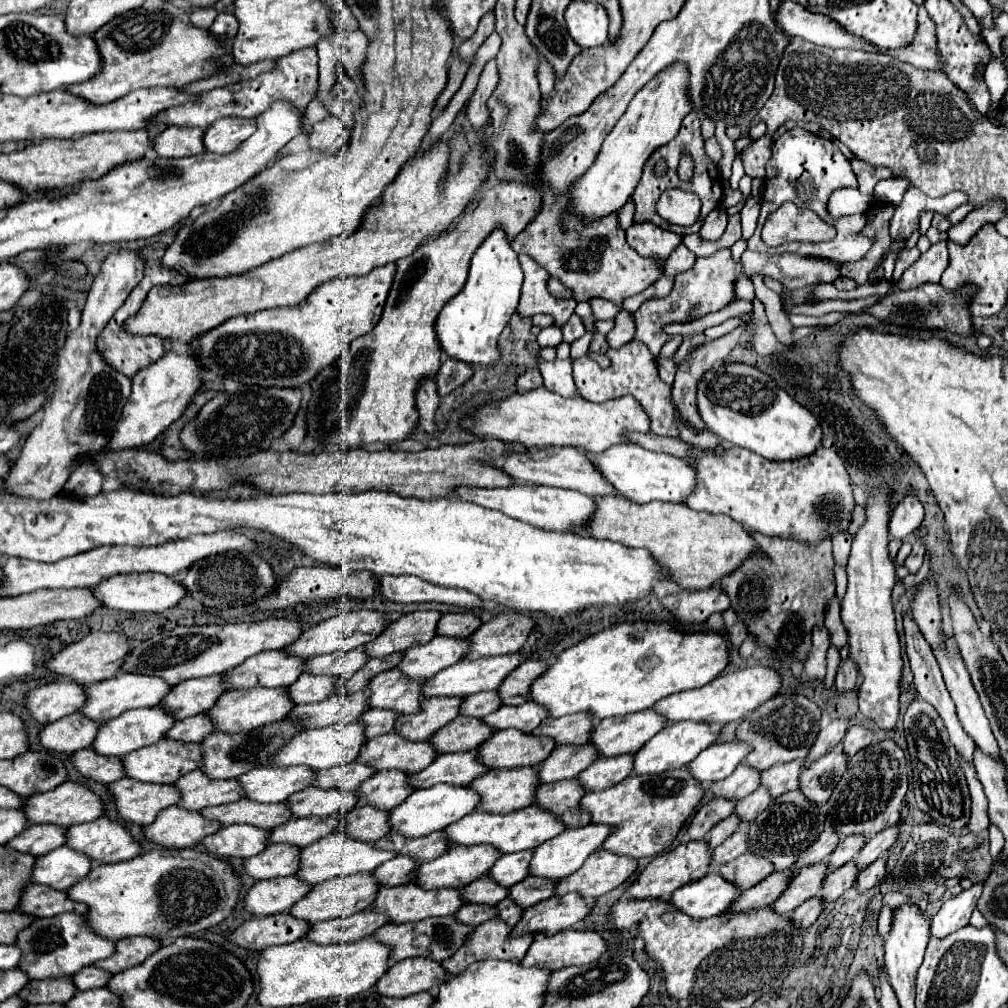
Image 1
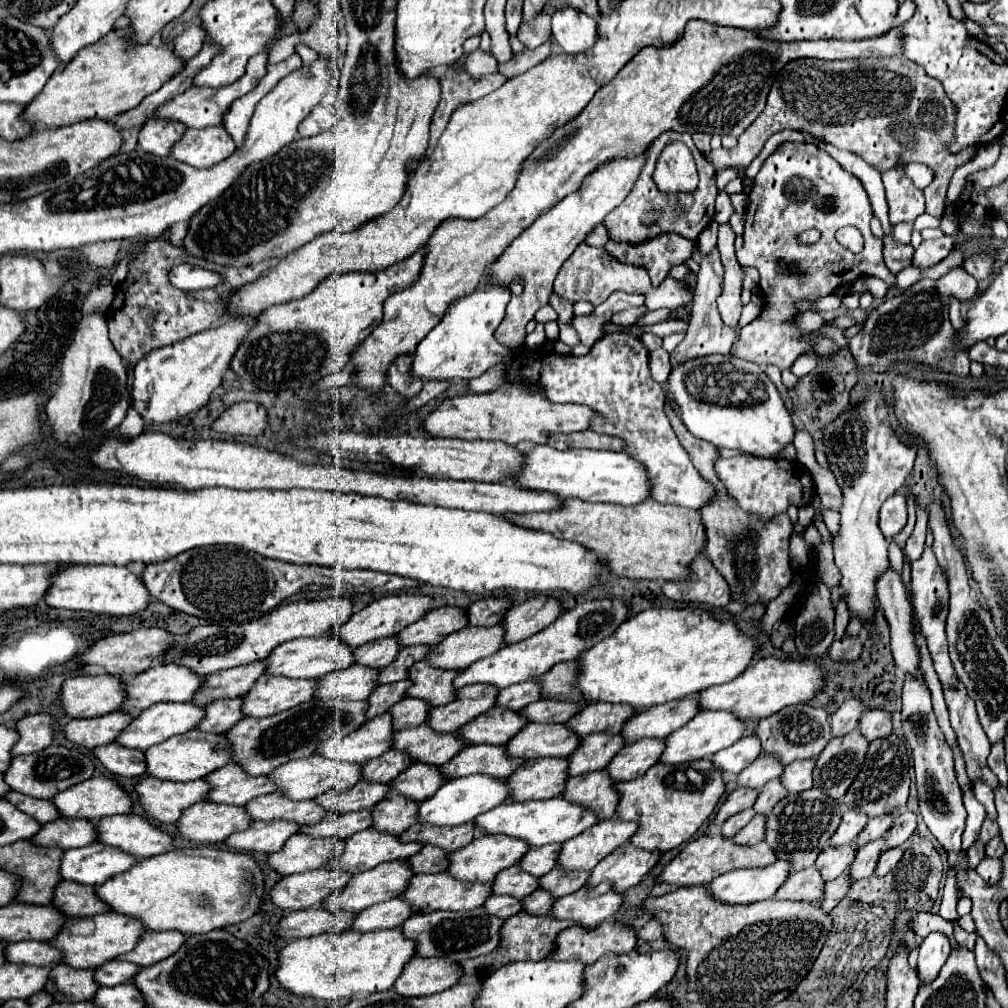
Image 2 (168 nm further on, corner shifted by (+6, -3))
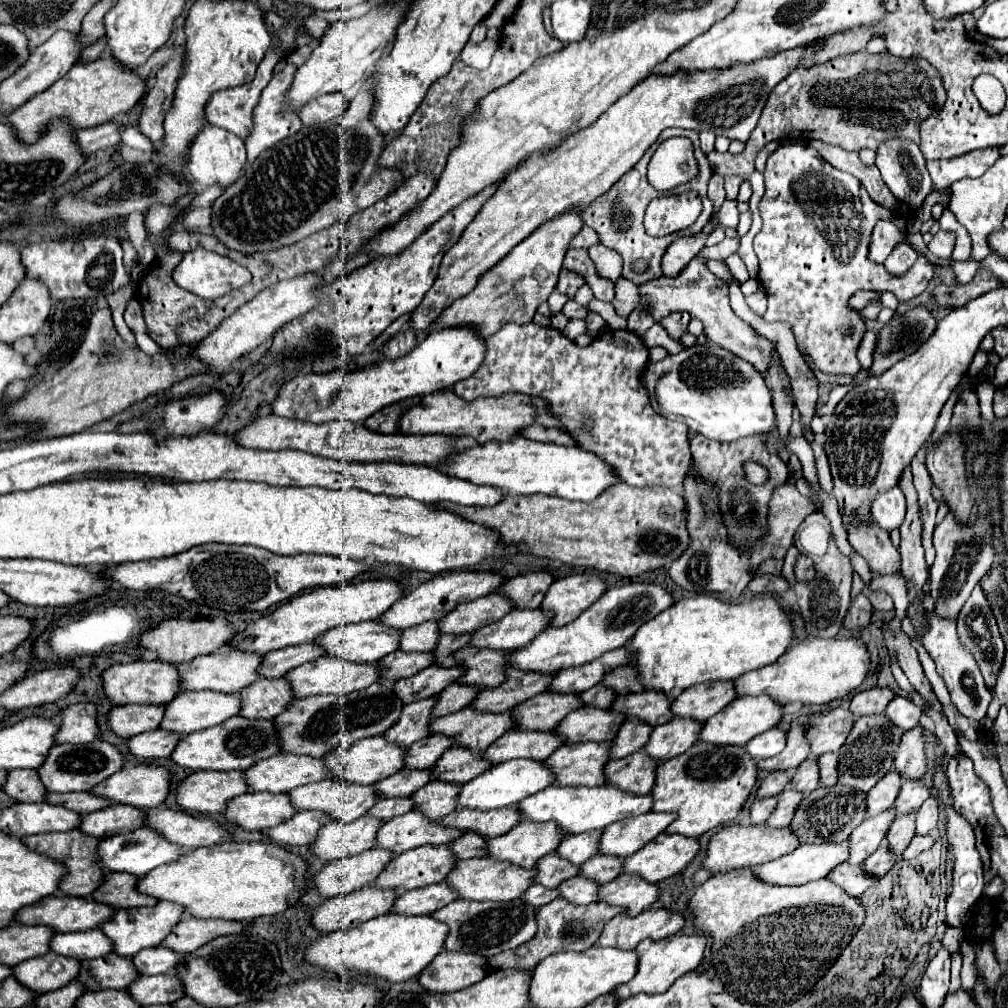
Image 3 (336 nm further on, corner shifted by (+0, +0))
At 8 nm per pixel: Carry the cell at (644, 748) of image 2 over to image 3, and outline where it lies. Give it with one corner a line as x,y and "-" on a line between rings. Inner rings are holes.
674,718
668,724
656,726
652,730
650,740
642,748
642,752
648,754
656,762
660,762
660,760
664,762
664,760
670,760
674,756
680,756
698,740
700,728
702,728
702,722

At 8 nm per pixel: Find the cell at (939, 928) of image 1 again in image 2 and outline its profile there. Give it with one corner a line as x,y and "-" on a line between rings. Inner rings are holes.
930,933
922,941
920,957
918,957
918,977
922,985
932,983
938,977
948,955
950,955
950,941
946,935

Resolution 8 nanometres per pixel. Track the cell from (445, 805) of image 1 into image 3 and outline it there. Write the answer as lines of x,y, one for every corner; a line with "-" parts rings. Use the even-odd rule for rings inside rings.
524,758
508,760
508,762
488,768
480,776
466,782
458,792
458,808
472,808
472,810
504,808
504,806
524,800
526,796
532,796
538,790
548,788
550,784
552,784
552,772
548,772
548,768
542,762
524,760

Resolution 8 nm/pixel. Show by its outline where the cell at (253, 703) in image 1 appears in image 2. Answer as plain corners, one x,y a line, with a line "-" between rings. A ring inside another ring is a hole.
262,675
244,695
242,711
246,717
270,717
310,701
318,689
318,679
290,679
280,675

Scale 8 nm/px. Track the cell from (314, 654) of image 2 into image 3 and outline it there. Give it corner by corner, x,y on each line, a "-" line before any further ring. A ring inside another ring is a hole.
376,620
338,626
314,640
314,644
324,648
324,656
338,656
356,664
374,664
386,654
396,652
398,642
400,630
384,628

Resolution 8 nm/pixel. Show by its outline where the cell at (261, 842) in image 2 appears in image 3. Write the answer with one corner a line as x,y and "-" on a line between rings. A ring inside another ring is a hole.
296,812
290,820
266,830
266,836
278,846
306,846
316,836
318,828
332,818
324,812

